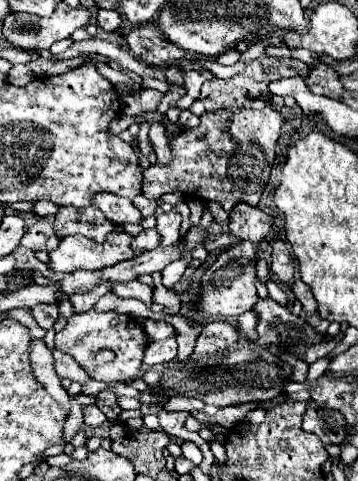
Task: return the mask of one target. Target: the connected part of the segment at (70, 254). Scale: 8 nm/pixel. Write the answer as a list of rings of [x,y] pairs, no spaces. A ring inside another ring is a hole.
[[[114,229],[106,235],[102,243],[96,243],[84,235],[72,235],[60,241],[58,249],[50,253],[50,267],[60,273],[74,273],[80,269],[98,271],[112,267],[120,261],[134,259],[142,255],[142,251],[134,251],[130,247],[132,235],[120,229]]]

